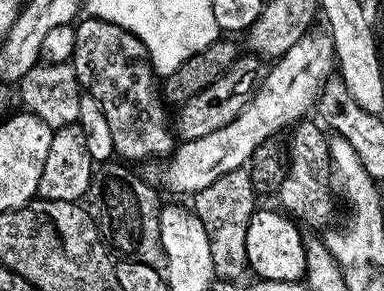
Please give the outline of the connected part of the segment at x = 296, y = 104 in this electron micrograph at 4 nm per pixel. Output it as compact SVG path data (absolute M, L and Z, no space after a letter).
M327 32L305 33L290 51L275 58L276 65L263 74L262 80L246 108L226 127L218 127L218 131L210 131L210 135L202 135L202 139L185 141L173 148L164 165L157 171L156 177L172 193L188 193L195 195L202 187L210 187L214 179L226 175L226 171L243 169L256 156L256 148L265 144L275 133L284 128L295 126L305 120L317 108L321 90L334 73L334 50L332 38Z

